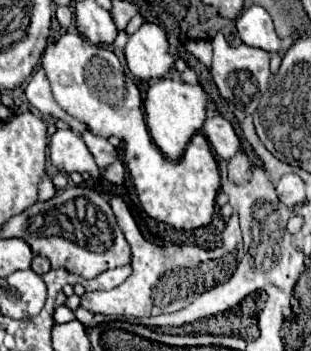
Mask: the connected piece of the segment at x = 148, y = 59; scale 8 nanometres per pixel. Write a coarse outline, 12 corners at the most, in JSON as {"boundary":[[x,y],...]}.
{"boundary":[[143,23],[125,45],[137,79],[161,79],[175,69],[165,31]]}

